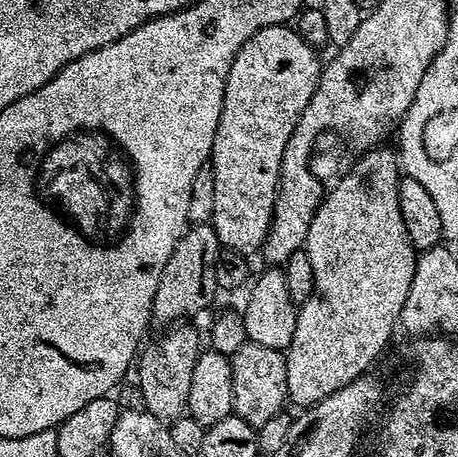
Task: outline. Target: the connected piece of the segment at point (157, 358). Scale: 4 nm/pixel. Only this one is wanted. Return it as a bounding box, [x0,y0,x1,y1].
[137,325,201,421]

